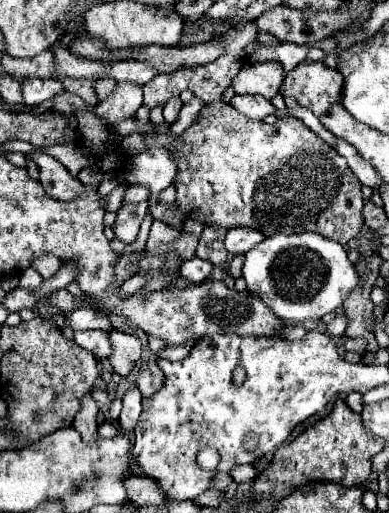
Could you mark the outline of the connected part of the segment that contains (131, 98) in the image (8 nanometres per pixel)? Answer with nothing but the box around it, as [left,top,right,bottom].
[94,81,144,125]

